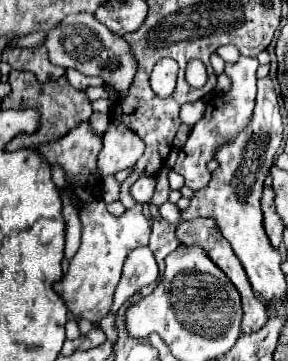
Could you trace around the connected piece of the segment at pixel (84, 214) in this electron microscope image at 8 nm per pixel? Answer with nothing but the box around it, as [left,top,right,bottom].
[55,200,151,324]

